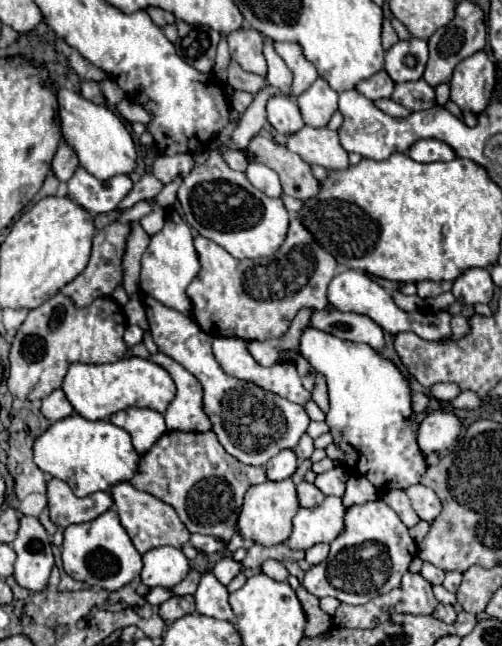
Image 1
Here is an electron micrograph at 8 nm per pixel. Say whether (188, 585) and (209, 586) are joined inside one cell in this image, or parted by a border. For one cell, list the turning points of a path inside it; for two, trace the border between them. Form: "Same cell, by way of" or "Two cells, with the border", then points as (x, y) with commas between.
Two cells, with the border (193, 595), (196, 593), (198, 584), (200, 583), (203, 574)

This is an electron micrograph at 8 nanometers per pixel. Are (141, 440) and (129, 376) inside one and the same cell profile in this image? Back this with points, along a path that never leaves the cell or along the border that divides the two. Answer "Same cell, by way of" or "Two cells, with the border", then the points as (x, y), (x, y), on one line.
Two cells, with the border (109, 421), (112, 414), (132, 406), (151, 408), (163, 415)

